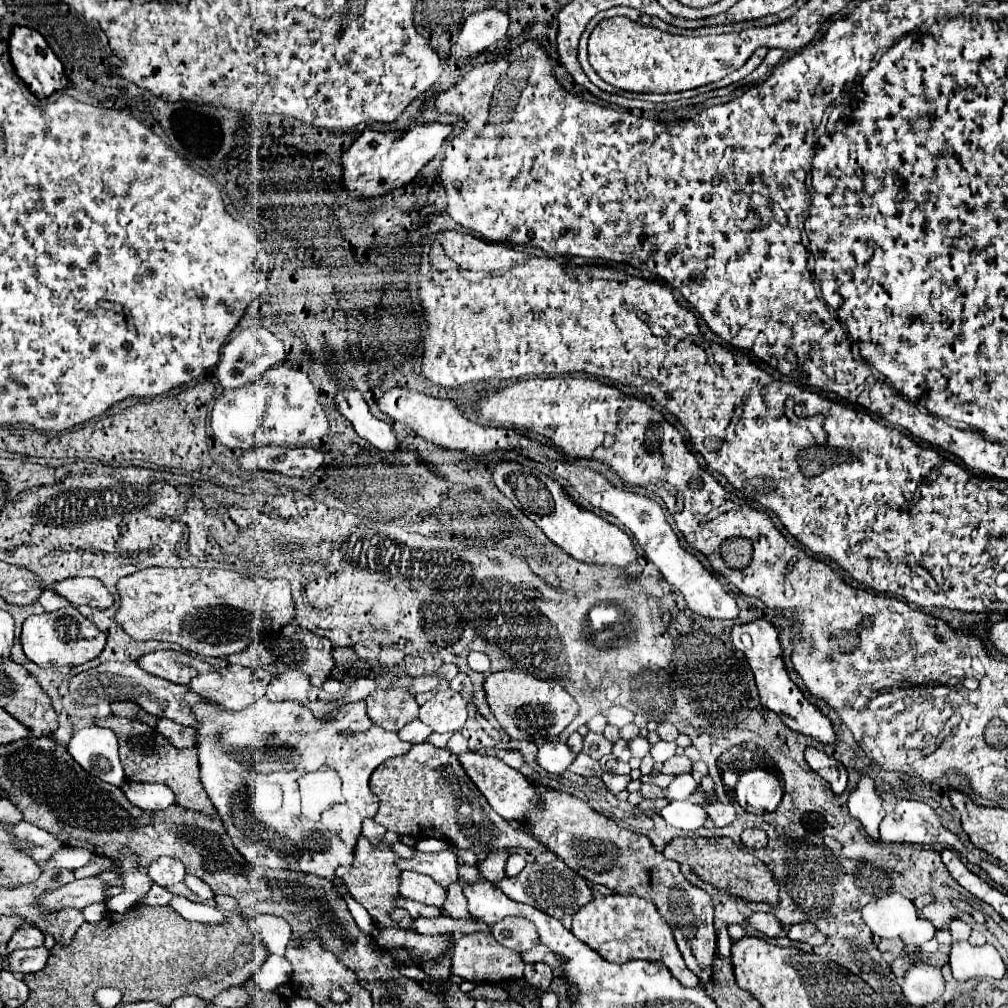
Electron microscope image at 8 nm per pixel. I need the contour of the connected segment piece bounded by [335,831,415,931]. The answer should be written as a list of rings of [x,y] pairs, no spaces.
[[[385,833],[383,843],[379,845],[373,845],[365,835],[359,835],[357,839],[357,847],[355,847],[355,855],[353,855],[353,863],[349,867],[337,867],[335,875],[347,885],[349,893],[353,895],[353,899],[363,905],[369,915],[373,917],[373,923],[379,925],[379,927],[397,927],[397,929],[403,929],[403,931],[415,931],[413,925],[409,927],[399,927],[399,923],[391,917],[391,911],[397,909],[395,901],[401,897],[399,895],[399,877],[401,877],[401,869],[397,867],[397,859],[399,855],[395,851],[391,851],[391,845],[395,841],[401,841],[399,835],[393,835],[393,833]]]

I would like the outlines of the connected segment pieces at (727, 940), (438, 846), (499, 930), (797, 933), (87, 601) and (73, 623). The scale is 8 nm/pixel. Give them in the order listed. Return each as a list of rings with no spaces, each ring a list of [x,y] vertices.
[[[721,925],[717,929],[717,953],[721,957],[727,957],[731,959],[731,937],[727,933],[727,925]]]
[[[419,839],[415,843],[415,849],[423,851],[423,853],[441,853],[441,851],[451,851],[451,847],[441,841],[441,839]]]
[[[505,917],[499,923],[489,925],[493,937],[513,951],[529,951],[539,945],[539,931],[537,927],[525,917]]]
[[[795,923],[795,925],[789,927],[787,935],[793,941],[803,941],[803,943],[809,943],[809,945],[825,943],[823,933],[817,931],[817,927],[813,927],[813,923]]]
[[[71,577],[55,585],[55,593],[65,597],[75,605],[93,605],[97,609],[107,609],[113,605],[113,595],[95,577]]]
[[[73,607],[65,609],[65,613],[39,613],[29,615],[23,623],[21,631],[21,645],[29,661],[33,661],[39,667],[51,667],[51,665],[81,665],[91,659],[95,659],[103,647],[105,647],[105,633],[99,631],[89,619],[85,619],[79,611]]]

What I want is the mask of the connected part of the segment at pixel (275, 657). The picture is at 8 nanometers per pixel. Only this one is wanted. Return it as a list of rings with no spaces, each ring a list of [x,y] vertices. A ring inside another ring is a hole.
[[[291,623],[287,627],[283,627],[275,637],[265,639],[265,641],[257,641],[253,645],[249,645],[243,653],[237,655],[229,655],[227,661],[233,665],[243,665],[243,667],[259,667],[265,669],[273,675],[279,675],[283,671],[289,669],[299,669],[303,673],[309,675],[309,681],[313,687],[321,687],[333,671],[333,657],[331,657],[331,641],[325,637],[319,637],[303,627],[299,627],[297,623]]]

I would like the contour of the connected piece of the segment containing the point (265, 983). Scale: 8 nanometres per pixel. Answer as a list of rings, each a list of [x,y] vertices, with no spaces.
[[[269,955],[267,961],[263,963],[261,971],[255,977],[255,983],[265,989],[265,991],[273,991],[277,989],[281,983],[289,981],[289,971],[293,971],[293,967],[289,967],[289,959],[281,957],[281,955]]]

